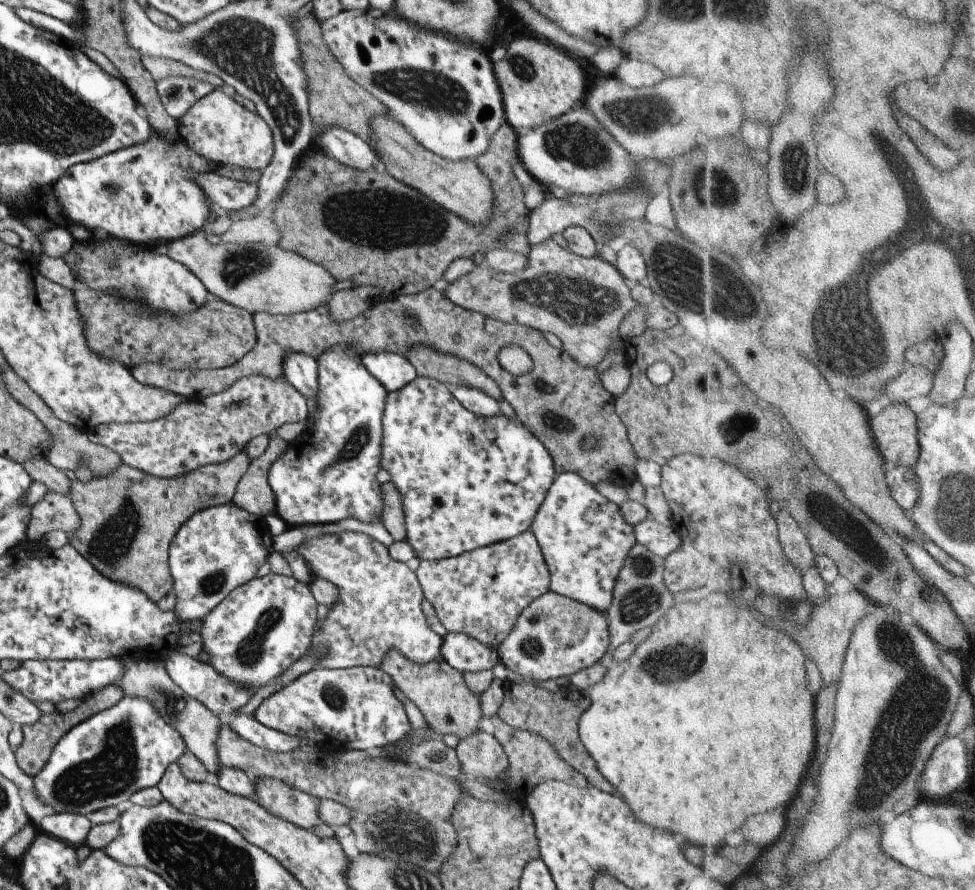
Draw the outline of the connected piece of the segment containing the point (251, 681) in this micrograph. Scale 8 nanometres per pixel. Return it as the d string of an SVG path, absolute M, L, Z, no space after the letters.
M269 573L262 577L253 577L249 582L234 588L214 609L211 609L203 618L200 628L200 637L202 638L202 647L210 656L210 667L213 667L219 674L222 674L226 679L233 681L236 685L241 683L244 687L257 690L264 684L269 684L272 678L280 675L291 663L294 663L299 657L303 656L308 650L310 645L310 636L314 629L314 624L317 619L315 618L315 607L317 603L313 599L308 585L297 581L294 577L287 577L285 575L278 575Z

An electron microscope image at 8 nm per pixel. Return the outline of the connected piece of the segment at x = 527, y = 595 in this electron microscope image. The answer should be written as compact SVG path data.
M529 530L469 552L441 560L422 560L413 571L425 600L433 607L441 626L448 633L461 633L497 652L498 646L514 627L517 617L535 598L549 592L549 571L533 533Z

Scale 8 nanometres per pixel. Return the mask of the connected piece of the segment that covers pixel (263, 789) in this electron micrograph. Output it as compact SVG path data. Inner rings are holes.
M251 777L251 780L254 784L252 800L278 819L306 831L312 831L320 821L318 802L321 799L273 777Z

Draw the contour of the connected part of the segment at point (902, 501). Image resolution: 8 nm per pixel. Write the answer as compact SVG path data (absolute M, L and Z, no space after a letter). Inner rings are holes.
M897 465L892 470L886 471L886 483L890 487L891 496L904 508L913 511L921 498L919 477L914 468Z

